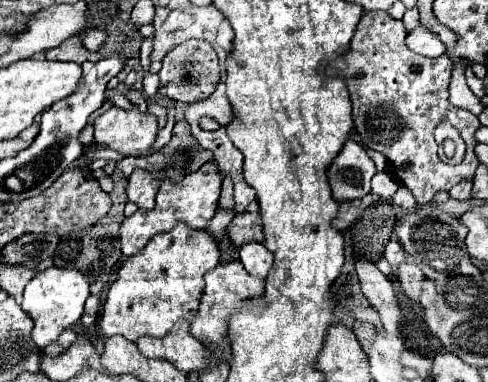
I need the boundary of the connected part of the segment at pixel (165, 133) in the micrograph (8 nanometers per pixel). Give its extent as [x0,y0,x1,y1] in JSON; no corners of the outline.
[152,107,176,150]

